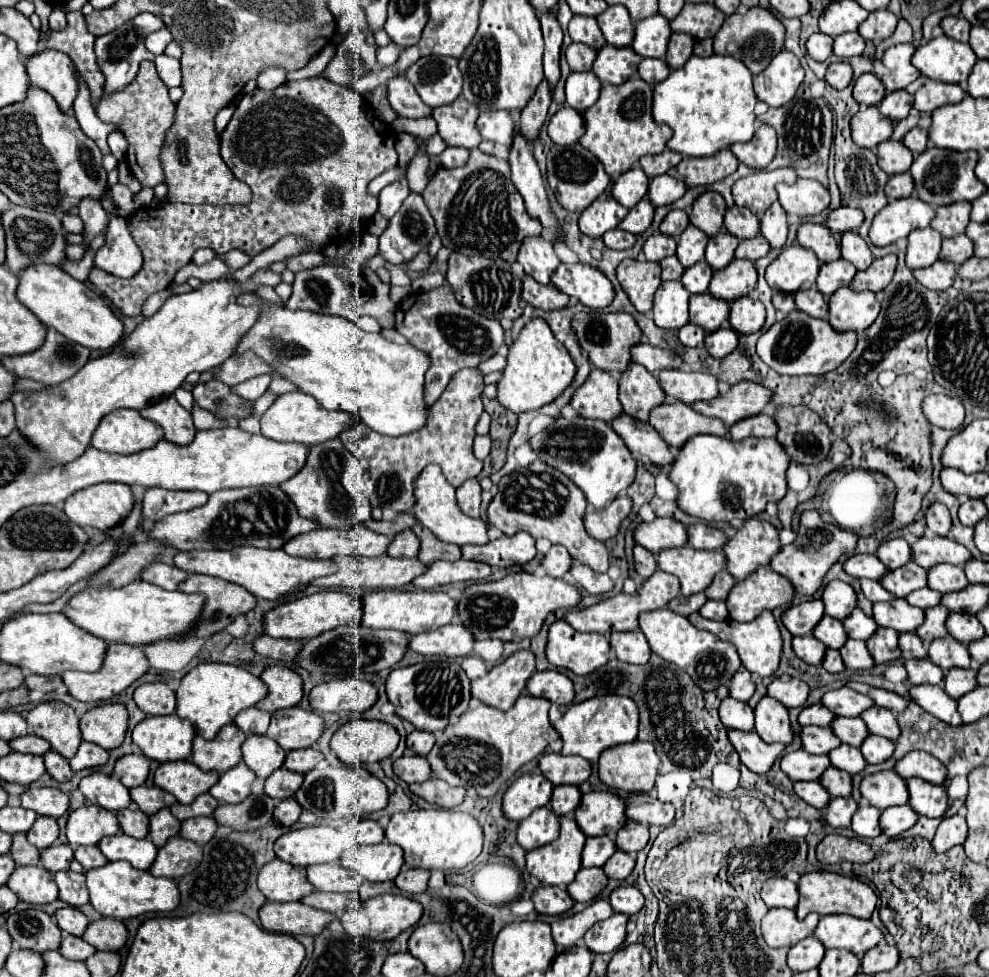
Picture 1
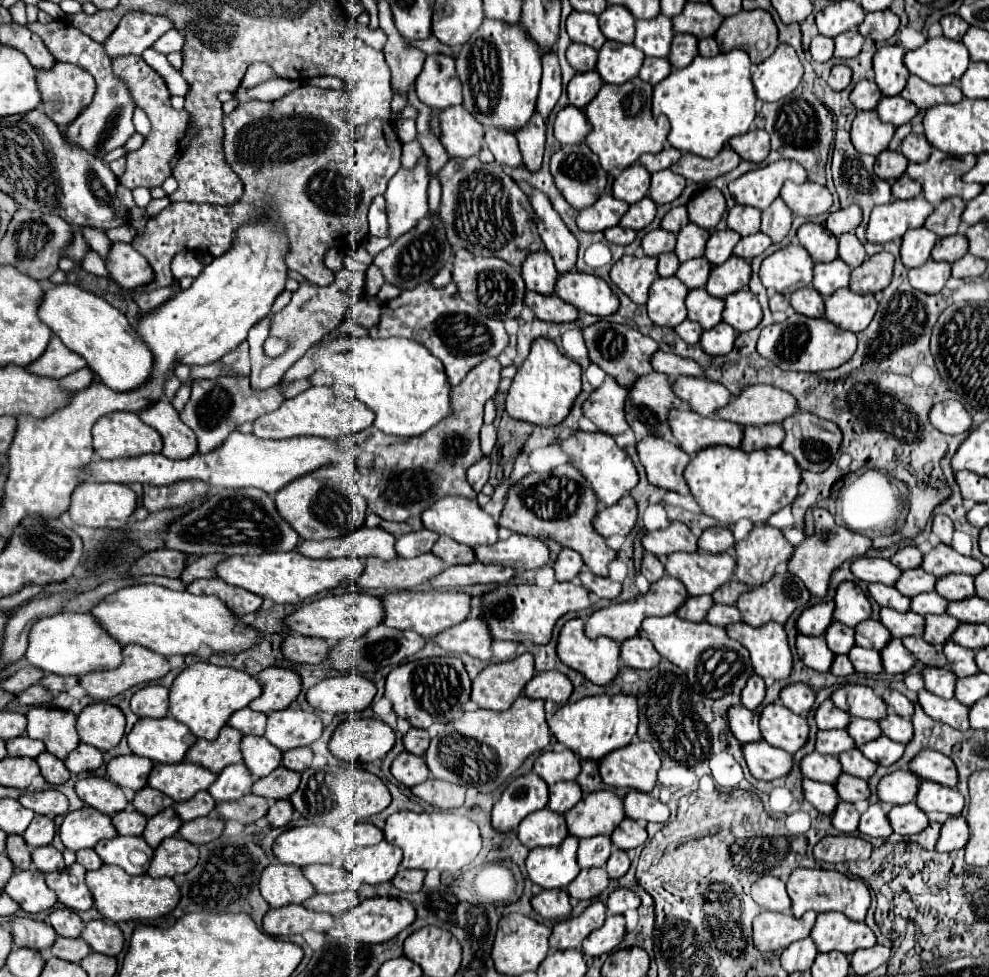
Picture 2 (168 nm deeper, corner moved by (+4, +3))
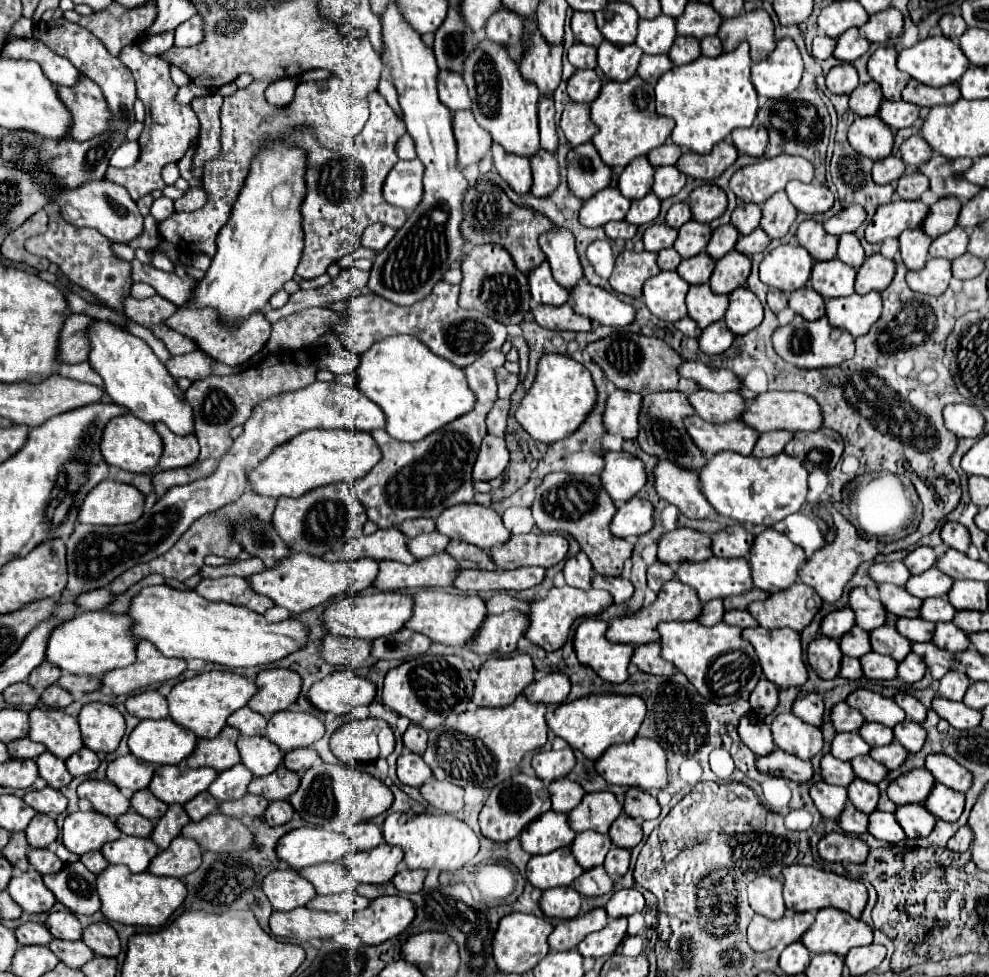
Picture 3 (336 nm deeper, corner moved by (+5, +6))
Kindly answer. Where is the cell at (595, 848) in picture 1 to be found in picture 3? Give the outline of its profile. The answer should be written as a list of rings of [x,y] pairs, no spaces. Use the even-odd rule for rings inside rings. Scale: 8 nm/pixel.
[[[586,831],[576,835],[572,843],[572,853],[582,869],[592,869],[604,863],[604,857],[610,851],[610,847],[612,847],[612,841],[608,839],[608,835]]]

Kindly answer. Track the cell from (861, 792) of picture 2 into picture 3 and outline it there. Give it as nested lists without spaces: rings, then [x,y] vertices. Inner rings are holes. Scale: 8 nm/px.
[[[854,779],[848,785],[848,799],[852,801],[852,805],[864,813],[872,813],[876,809],[878,803],[878,787],[874,783],[862,781],[862,779]]]

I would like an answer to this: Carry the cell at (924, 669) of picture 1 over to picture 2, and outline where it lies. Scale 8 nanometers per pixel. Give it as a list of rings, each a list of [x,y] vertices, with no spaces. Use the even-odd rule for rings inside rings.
[[[925,668],[925,688],[941,698],[953,698],[957,676],[949,668]]]

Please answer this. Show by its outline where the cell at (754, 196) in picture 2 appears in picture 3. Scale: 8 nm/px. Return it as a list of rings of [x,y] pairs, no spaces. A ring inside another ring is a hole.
[[[776,155],[770,159],[762,159],[754,165],[738,169],[730,179],[730,189],[742,203],[756,203],[762,205],[768,197],[772,197],[776,191],[782,191],[788,181],[798,179],[802,183],[810,183],[814,177],[814,167],[804,157],[792,157],[792,155]]]

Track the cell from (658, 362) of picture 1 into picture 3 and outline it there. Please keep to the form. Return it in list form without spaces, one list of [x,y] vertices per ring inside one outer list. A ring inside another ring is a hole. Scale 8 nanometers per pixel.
[[[684,361],[678,369],[678,373],[686,379],[692,379],[698,383],[698,387],[702,389],[710,389],[716,393],[724,393],[724,391],[738,391],[740,387],[740,379],[728,371],[728,369],[716,369],[704,363],[696,363],[696,361]]]

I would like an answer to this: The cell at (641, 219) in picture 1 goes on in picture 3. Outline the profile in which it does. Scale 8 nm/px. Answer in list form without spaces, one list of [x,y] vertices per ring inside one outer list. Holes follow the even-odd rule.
[[[648,193],[642,199],[634,199],[632,207],[626,215],[626,221],[632,225],[644,225],[644,223],[652,223],[660,213],[660,199],[656,199],[656,195]]]

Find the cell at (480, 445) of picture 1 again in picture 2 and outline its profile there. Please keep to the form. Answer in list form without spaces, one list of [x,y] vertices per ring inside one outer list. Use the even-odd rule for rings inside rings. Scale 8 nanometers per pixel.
[[[485,424],[481,428],[481,450],[483,450],[485,456],[493,450],[495,442],[497,442],[497,430],[495,430],[495,426],[493,424]]]

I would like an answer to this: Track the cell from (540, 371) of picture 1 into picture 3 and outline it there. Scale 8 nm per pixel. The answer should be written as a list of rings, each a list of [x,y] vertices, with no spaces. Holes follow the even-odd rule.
[[[544,353],[538,361],[536,377],[524,399],[516,409],[516,421],[542,443],[554,443],[568,437],[580,427],[590,409],[596,403],[596,389],[592,385],[590,371],[568,355]]]

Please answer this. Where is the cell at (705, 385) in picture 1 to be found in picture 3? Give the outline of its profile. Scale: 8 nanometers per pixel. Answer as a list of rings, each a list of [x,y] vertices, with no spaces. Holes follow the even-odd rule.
[[[698,389],[690,393],[688,399],[696,409],[696,413],[710,423],[724,423],[724,421],[738,419],[746,409],[742,395],[736,391],[714,393],[708,389]]]

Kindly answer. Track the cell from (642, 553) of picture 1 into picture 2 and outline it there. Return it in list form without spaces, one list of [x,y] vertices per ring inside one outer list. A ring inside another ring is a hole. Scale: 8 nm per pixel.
[[[645,552],[645,556],[643,556],[643,566],[641,566],[641,574],[653,584],[653,582],[657,582],[659,578],[663,578],[665,566],[661,564],[661,560],[659,560],[657,556]]]

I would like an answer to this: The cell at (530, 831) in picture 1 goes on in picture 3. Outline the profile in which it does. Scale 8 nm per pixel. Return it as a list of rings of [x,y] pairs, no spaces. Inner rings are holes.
[[[546,811],[544,815],[540,815],[540,819],[524,827],[524,831],[520,833],[520,843],[526,853],[542,855],[572,845],[574,837],[576,833],[568,827],[564,813]]]

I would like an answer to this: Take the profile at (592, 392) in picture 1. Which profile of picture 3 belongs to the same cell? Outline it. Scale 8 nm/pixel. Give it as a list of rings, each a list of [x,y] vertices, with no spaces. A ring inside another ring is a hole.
[[[616,389],[608,395],[602,423],[608,433],[620,435],[624,439],[636,439],[638,435],[638,411],[642,395],[632,391]]]

